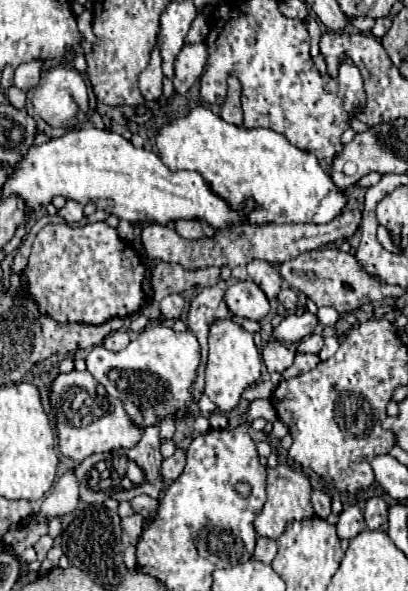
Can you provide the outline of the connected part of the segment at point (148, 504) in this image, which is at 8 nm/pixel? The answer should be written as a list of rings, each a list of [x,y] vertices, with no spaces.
[[[139,495],[139,497],[131,499],[129,503],[131,503],[133,511],[135,511],[135,513],[141,513],[143,517],[151,517],[151,515],[157,511],[157,505],[159,505],[157,499],[149,499],[147,495]]]

